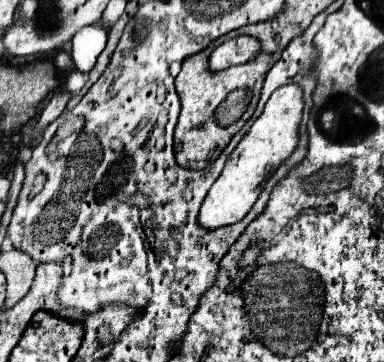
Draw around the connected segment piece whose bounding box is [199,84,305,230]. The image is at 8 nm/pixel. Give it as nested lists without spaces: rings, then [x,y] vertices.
[[[287,84],[277,88],[265,104],[263,114],[253,122],[251,130],[241,138],[233,154],[229,156],[221,176],[211,186],[201,212],[199,222],[205,228],[221,228],[235,224],[247,216],[263,192],[265,180],[293,154],[299,144],[299,126],[303,116],[303,90],[299,84]]]

